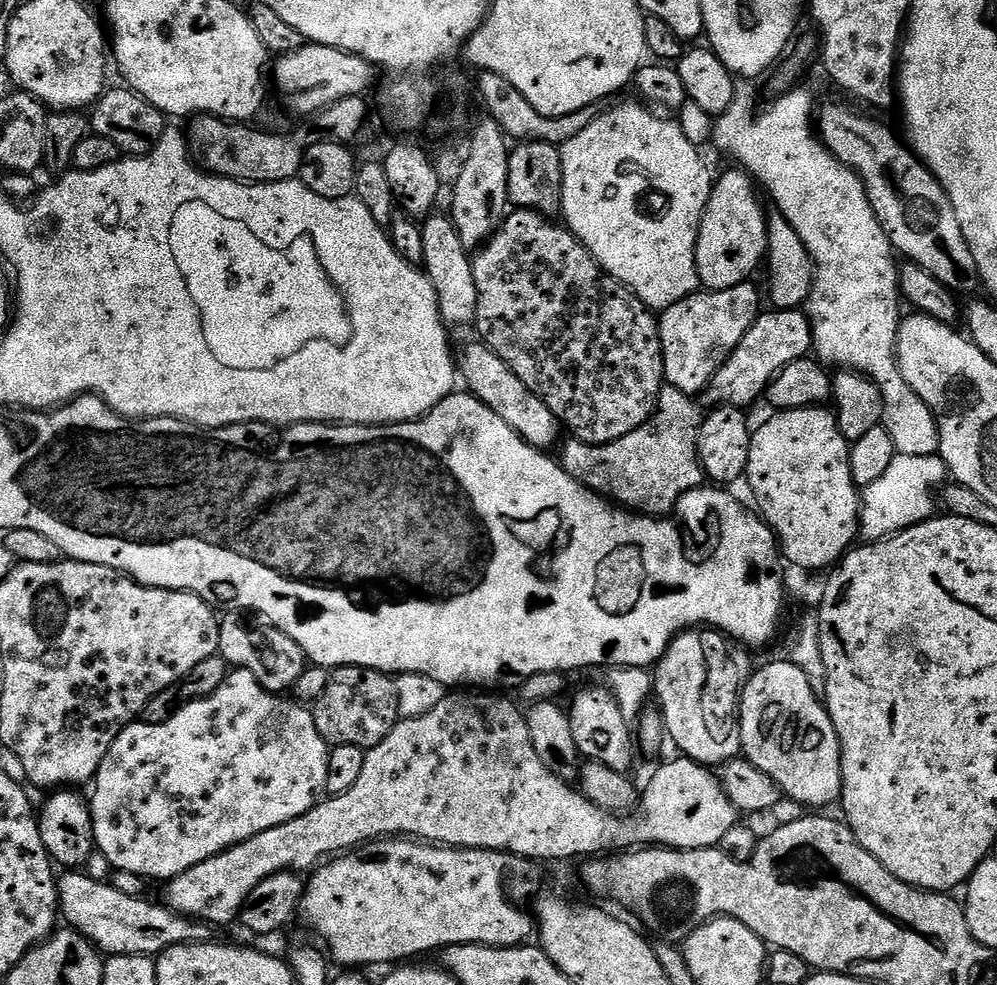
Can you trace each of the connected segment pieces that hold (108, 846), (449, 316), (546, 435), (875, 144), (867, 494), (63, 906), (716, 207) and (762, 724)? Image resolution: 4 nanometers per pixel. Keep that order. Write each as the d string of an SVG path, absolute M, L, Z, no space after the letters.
M238 668L229 671L222 686L218 686L218 690L214 690L214 694L182 706L182 710L178 710L178 714L174 714L174 718L161 724L145 724L143 722L127 724L118 734L118 738L114 738L110 750L106 750L96 771L94 783L91 785L93 788L92 800L90 796L90 811L95 851L106 854L106 858L117 872L129 872L145 878L153 876L156 880L167 882L173 880L178 874L230 850L236 844L246 842L274 826L282 826L286 822L306 814L306 810L319 804L328 787L326 766L328 765L330 745L324 741L322 734L318 734L318 726L314 726L311 711L295 699L292 699L293 701L284 699L288 698L274 692L267 692L261 684L256 683L254 674L250 674L250 670Z
M433 214L420 224L420 229L422 230L422 254L424 255L422 271L428 281L436 287L440 317L448 326L453 326L452 324L471 325L476 319L476 307L478 306L472 256L469 249L464 247L458 232L454 230L451 215Z
M483 342L475 343L466 345L460 356L458 352L458 372L463 383L464 380L468 383L465 384L467 391L490 406L490 410L494 410L494 414L498 414L498 418L502 418L502 422L514 429L531 448L552 450L548 448L555 446L562 433L562 425L556 415L534 393L526 390L526 386L522 386L522 378L518 378L518 374L498 358L498 354L491 352Z
M824 104L818 108L818 139L829 154L858 173L882 230L886 230L893 249L901 257L904 255L905 261L922 266L922 270L934 274L934 278L938 278L938 282L942 282L942 286L946 286L953 294L972 292L981 287L980 271L974 262L974 254L970 254L962 226L958 226L958 214L954 214L950 198L936 181L935 174L918 159L901 137L899 140L886 125L875 124L844 104Z
M897 454L890 462L890 467L886 469L886 474L882 474L878 482L870 482L870 486L862 490L859 539L864 542L887 540L888 537L920 524L923 520L931 520L938 512L936 491L949 479L949 476L948 467L944 465L939 455Z
M68 870L58 880L58 912L69 929L81 932L89 942L95 944L101 953L108 956L150 956L165 952L176 944L202 944L213 939L213 929L199 920L189 920L187 916L177 916L163 903L151 904L148 898L122 894L110 882L90 878L87 871Z
M743 170L715 177L712 193L698 230L696 273L707 291L721 292L745 283L756 267L761 267L767 246L766 208L756 197L757 185Z
M790 659L776 660L765 668L757 667L740 694L740 737L742 756L762 774L770 774L785 797L808 810L824 810L827 804L841 799L844 779L840 769L840 739L834 730L828 709L815 696L806 676Z

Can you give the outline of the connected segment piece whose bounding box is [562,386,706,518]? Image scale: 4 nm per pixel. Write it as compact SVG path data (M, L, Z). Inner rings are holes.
M671 386L660 389L660 397L656 399L656 411L651 418L638 430L626 434L609 444L584 444L572 438L564 448L562 467L565 472L585 488L631 510L637 514L664 518L675 509L683 492L689 492L701 487L706 477L700 468L700 460L696 457L696 432L700 429L702 412L696 409L696 404L689 393Z

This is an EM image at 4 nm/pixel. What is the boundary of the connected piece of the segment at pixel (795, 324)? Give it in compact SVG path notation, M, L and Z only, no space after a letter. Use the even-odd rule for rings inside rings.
M764 310L757 315L755 322L750 326L750 330L742 338L742 342L738 342L738 346L730 354L730 358L726 358L722 367L712 375L712 381L702 393L702 399L708 403L708 406L731 406L747 409L748 404L754 403L759 396L761 399L765 395L768 385L780 371L796 360L805 359L812 352L812 327L803 311L769 311Z

